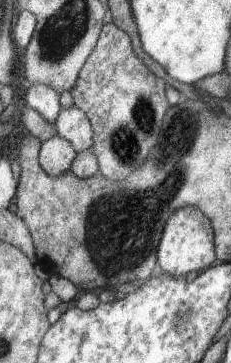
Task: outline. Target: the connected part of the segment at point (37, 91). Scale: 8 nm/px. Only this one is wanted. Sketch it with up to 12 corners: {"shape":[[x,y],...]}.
{"shape":[[43,83],[29,85],[23,103],[47,123],[62,110],[58,91]]}

